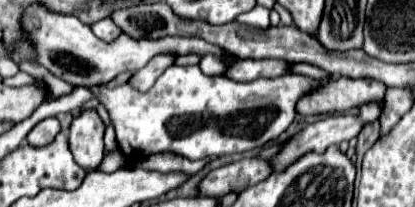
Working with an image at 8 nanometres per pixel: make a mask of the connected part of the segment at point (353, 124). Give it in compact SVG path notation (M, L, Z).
M381 100L381 102L369 102L369 104L363 104L363 106L359 108L357 114L329 116L329 118L325 118L325 120L321 120L321 122L309 124L303 132L299 132L297 136L293 136L277 156L271 158L273 168L275 168L275 170L285 170L287 166L291 166L291 164L293 164L299 156L303 156L305 152L311 152L311 150L315 150L315 152L323 152L323 150L325 150L327 146L331 146L331 144L339 144L339 142L343 142L343 140L351 140L351 138L355 138L355 136L363 130L365 124L371 124L371 122L375 122L375 120L381 116L383 106L385 106L383 100Z

